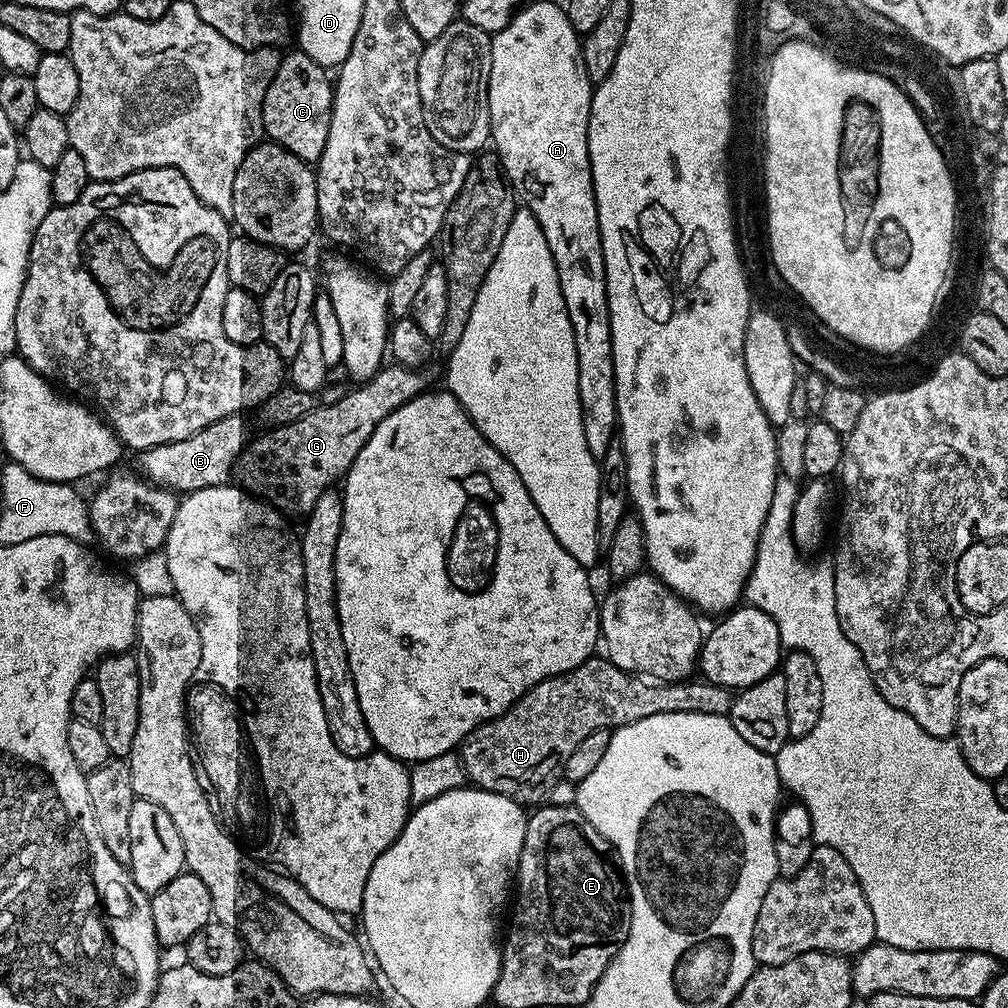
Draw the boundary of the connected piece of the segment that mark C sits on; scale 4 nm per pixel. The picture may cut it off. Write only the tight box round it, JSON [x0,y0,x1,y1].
[264,50,333,162]

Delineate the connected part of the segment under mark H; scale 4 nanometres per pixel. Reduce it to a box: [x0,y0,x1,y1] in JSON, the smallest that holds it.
[458,655,733,806]

